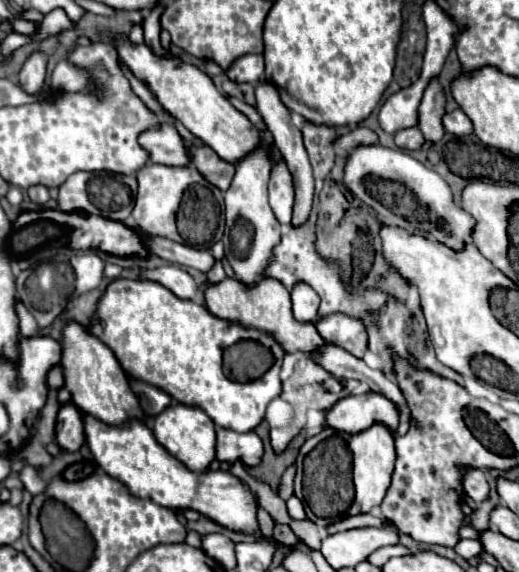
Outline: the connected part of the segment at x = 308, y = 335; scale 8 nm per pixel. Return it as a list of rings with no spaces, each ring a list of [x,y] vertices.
[[[264,277],[250,291],[244,289],[244,285],[240,281],[236,281],[236,279],[224,279],[218,285],[208,285],[206,287],[206,303],[208,303],[210,313],[214,313],[220,319],[238,323],[242,327],[252,327],[252,329],[270,333],[286,353],[296,353],[296,351],[314,353],[314,351],[318,351],[318,349],[322,349],[326,345],[326,341],[318,335],[314,325],[304,325],[304,323],[294,319],[290,293],[276,279]]]

